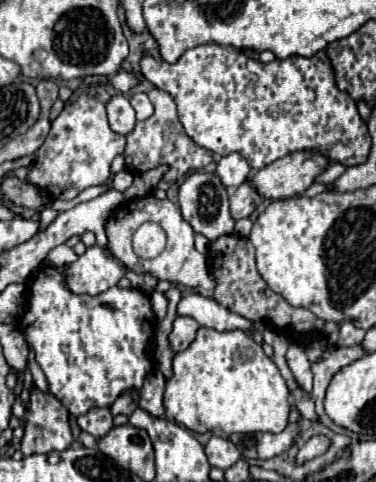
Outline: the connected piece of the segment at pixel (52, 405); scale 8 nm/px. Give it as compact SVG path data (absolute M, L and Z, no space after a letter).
M37 386L31 388L29 406L25 408L21 422L23 422L23 428L25 428L25 436L21 440L23 456L45 454L45 452L53 452L53 450L61 452L61 450L67 450L73 444L67 408L63 408L63 404L59 404L59 400L51 392L41 392Z

